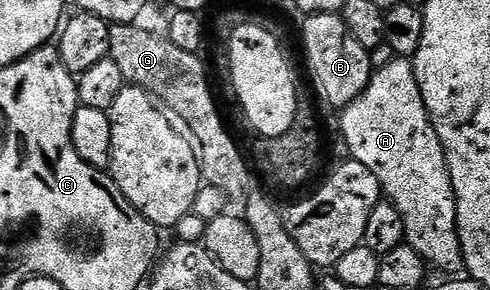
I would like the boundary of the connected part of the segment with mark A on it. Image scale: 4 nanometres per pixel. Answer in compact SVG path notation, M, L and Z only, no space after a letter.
M395 58L387 66L376 69L363 94L355 98L355 102L348 104L340 116L341 136L349 147L348 155L367 166L371 174L375 174L382 193L397 207L399 214L403 214L405 243L410 244L432 267L434 264L435 267L449 272L445 274L460 273L464 269L465 259L457 233L455 190L451 186L451 174L445 151L439 142L439 134L435 134L435 126L425 109L412 59Z

